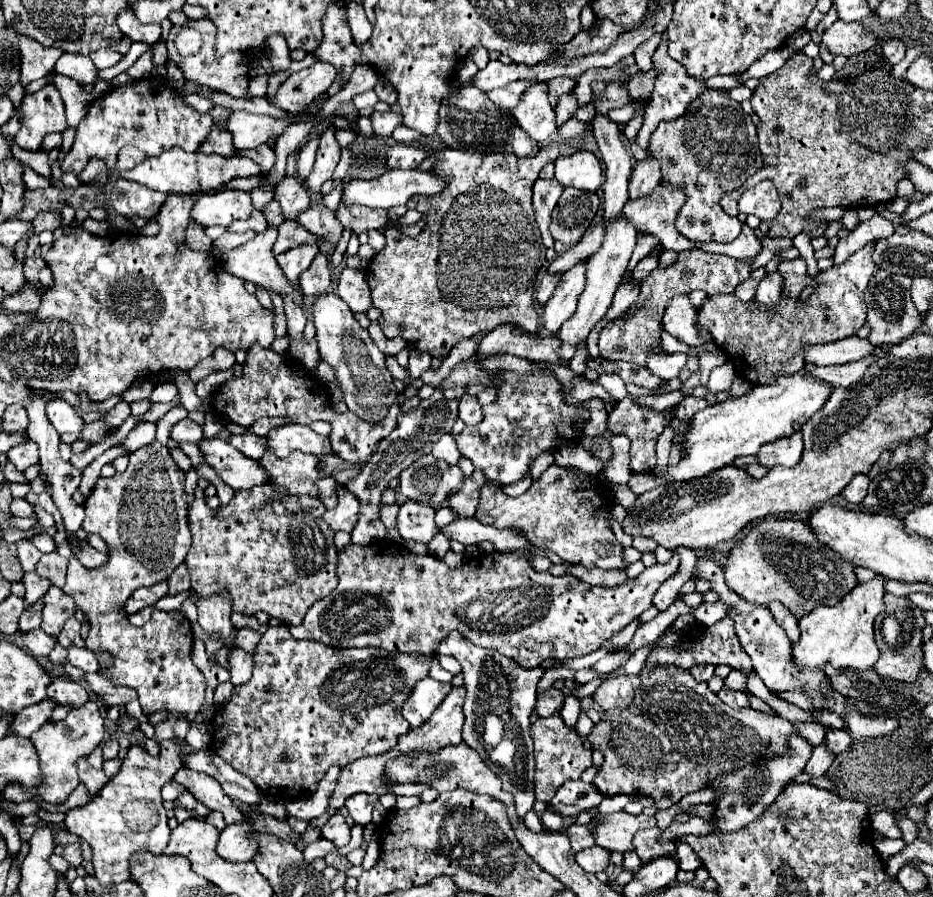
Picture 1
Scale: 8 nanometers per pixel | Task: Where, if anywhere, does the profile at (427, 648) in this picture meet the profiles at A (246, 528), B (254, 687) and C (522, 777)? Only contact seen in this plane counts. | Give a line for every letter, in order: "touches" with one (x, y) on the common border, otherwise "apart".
A: touches (319, 598)
B: touches (353, 647)
C: touches (494, 650)

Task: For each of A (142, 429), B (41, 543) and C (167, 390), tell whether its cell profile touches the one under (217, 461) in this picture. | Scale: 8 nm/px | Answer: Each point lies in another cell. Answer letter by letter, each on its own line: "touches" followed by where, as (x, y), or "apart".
A: apart
B: apart
C: apart

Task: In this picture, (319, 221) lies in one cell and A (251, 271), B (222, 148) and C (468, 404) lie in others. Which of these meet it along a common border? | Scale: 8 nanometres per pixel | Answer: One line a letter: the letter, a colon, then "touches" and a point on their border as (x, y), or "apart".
A: apart
B: apart
C: apart

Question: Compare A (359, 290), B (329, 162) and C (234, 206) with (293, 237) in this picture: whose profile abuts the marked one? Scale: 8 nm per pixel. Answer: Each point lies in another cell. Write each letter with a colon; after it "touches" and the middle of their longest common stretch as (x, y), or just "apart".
A: apart
B: apart
C: apart

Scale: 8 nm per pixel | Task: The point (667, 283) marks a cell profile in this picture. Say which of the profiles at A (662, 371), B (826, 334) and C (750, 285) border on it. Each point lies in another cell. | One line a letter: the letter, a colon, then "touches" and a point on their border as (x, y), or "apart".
A: touches (648, 352)
B: touches (720, 294)
C: touches (742, 281)

